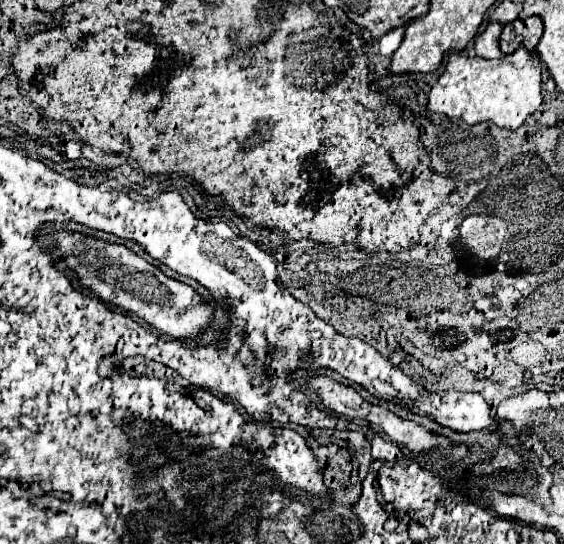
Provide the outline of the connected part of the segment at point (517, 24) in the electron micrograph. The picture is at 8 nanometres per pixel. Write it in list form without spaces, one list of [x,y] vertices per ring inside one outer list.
[[[529,16],[525,20],[513,20],[503,26],[501,32],[501,52],[511,54],[519,44],[525,44],[529,52],[535,50],[539,38],[543,34],[543,22],[539,16]]]

